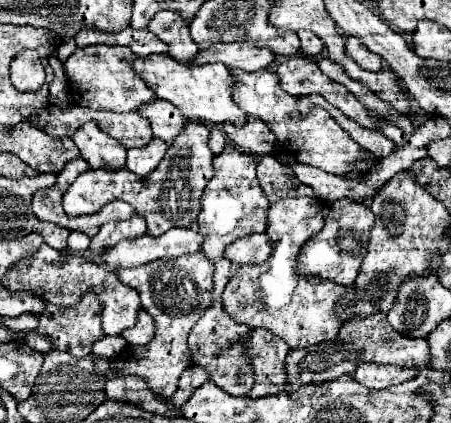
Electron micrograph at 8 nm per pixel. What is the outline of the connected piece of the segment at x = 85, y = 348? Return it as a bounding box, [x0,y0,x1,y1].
[35,292,105,356]

